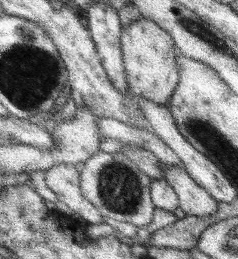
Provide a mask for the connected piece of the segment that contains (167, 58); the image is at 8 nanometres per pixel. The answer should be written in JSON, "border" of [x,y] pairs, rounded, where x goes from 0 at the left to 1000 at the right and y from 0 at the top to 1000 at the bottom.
{"border":[[[592,66],[517,112],[508,178],[542,359],[563,375],[601,375],[676,409],[702,398],[752,313],[739,181],[714,127],[672,108],[651,81]]]}

